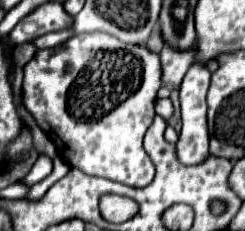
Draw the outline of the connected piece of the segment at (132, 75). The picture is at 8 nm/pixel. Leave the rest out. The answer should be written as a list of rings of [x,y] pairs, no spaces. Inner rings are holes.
[[[88,32],[86,40],[84,34],[78,34],[62,46],[38,50],[24,66],[24,108],[70,166],[92,176],[142,188],[154,180],[154,164],[142,148],[142,138],[156,116],[154,100],[162,86],[160,78],[160,58],[146,46],[124,44],[104,32]],[[120,50],[134,54],[134,58],[114,60],[102,56],[104,52]],[[86,68],[88,86],[72,86]]]

